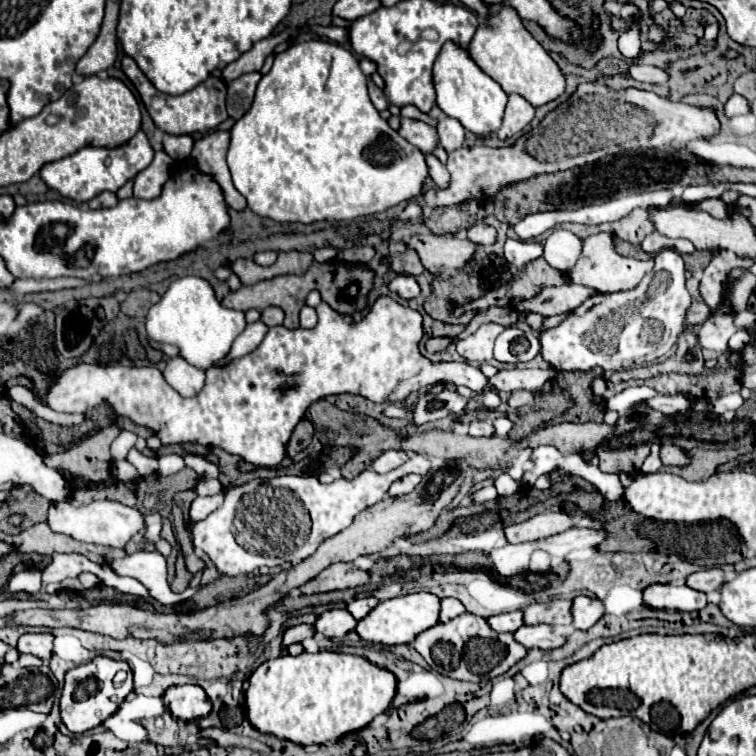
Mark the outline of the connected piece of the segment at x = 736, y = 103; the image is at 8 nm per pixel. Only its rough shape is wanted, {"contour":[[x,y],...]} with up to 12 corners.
{"contour":[[732,94],[724,104],[728,118],[748,114],[750,104],[740,94]]}

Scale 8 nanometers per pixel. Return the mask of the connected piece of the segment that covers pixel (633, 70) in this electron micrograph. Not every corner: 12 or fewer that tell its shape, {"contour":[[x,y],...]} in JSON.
{"contour":[[632,64],[630,76],[640,82],[664,84],[668,74],[656,66]]}

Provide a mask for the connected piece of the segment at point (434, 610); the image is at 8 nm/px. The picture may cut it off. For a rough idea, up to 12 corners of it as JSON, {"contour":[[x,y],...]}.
{"contour":[[430,592],[380,602],[356,626],[362,640],[410,644],[438,624]]}

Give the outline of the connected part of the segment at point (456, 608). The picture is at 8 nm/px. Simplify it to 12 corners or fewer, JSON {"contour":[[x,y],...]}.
{"contour":[[444,598],[440,622],[466,612],[464,604],[456,598]]}

